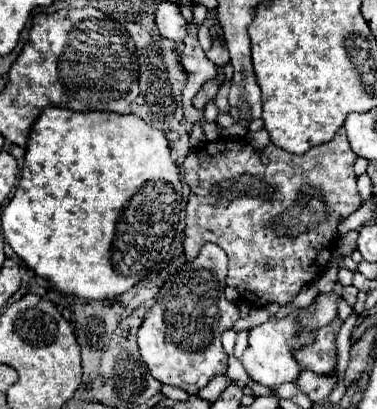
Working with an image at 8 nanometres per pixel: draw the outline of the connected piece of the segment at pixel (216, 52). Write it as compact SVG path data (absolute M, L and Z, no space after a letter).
M216 24L216 26L212 26L212 30L216 32L216 38L214 38L214 42L212 42L212 48L206 52L206 56L208 56L218 68L224 68L224 66L230 62L230 56L228 56L228 50L222 48L222 38L220 38L222 28L220 28L220 24Z

